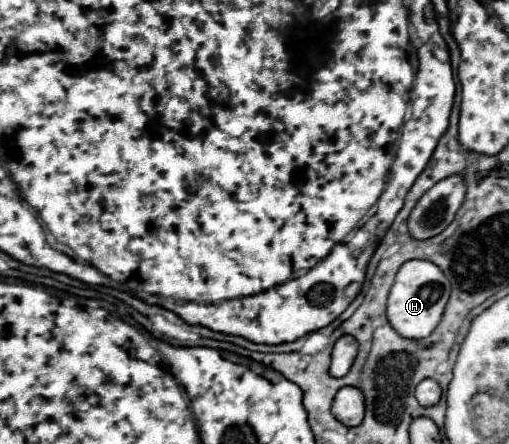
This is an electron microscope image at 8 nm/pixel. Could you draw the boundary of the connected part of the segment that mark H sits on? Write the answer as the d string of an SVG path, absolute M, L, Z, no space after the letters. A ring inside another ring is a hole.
M406 261L388 295L388 321L406 339L428 337L440 323L450 299L450 281L432 261Z

